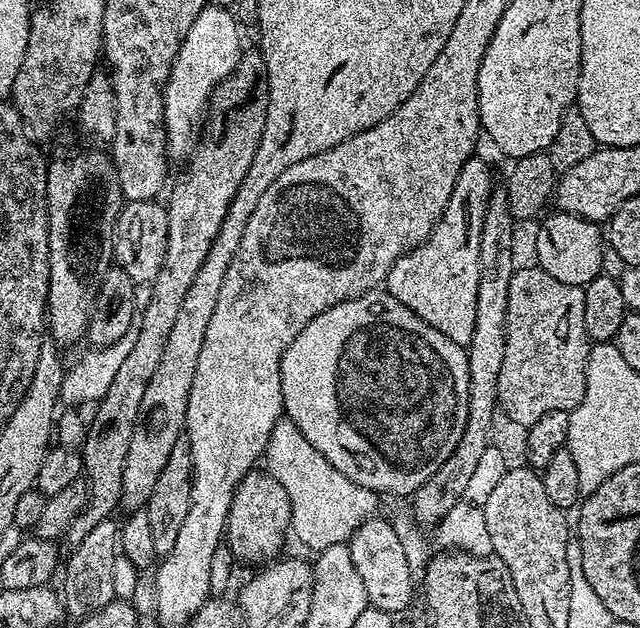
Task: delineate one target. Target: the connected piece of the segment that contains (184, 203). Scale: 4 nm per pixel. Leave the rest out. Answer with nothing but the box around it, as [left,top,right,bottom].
[66,49,267,547]

